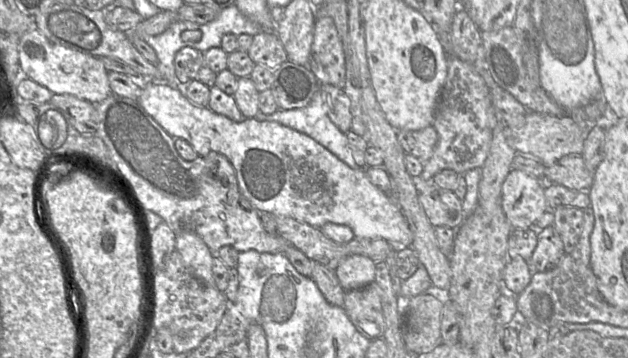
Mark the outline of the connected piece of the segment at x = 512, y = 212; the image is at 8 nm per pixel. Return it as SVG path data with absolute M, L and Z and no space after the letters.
M511 169L502 183L501 207L513 229L532 227L548 210L542 179Z

